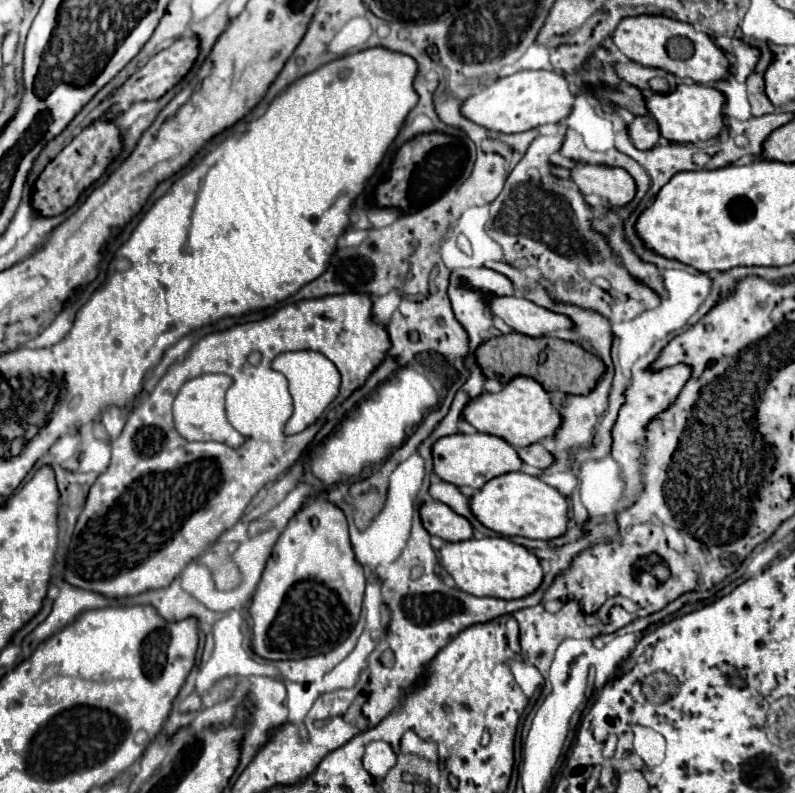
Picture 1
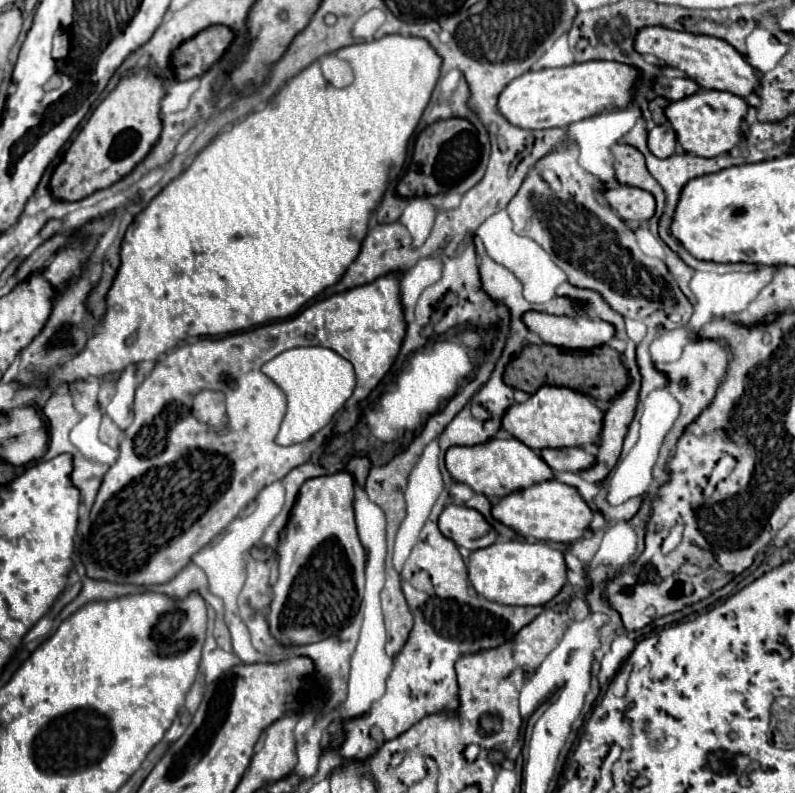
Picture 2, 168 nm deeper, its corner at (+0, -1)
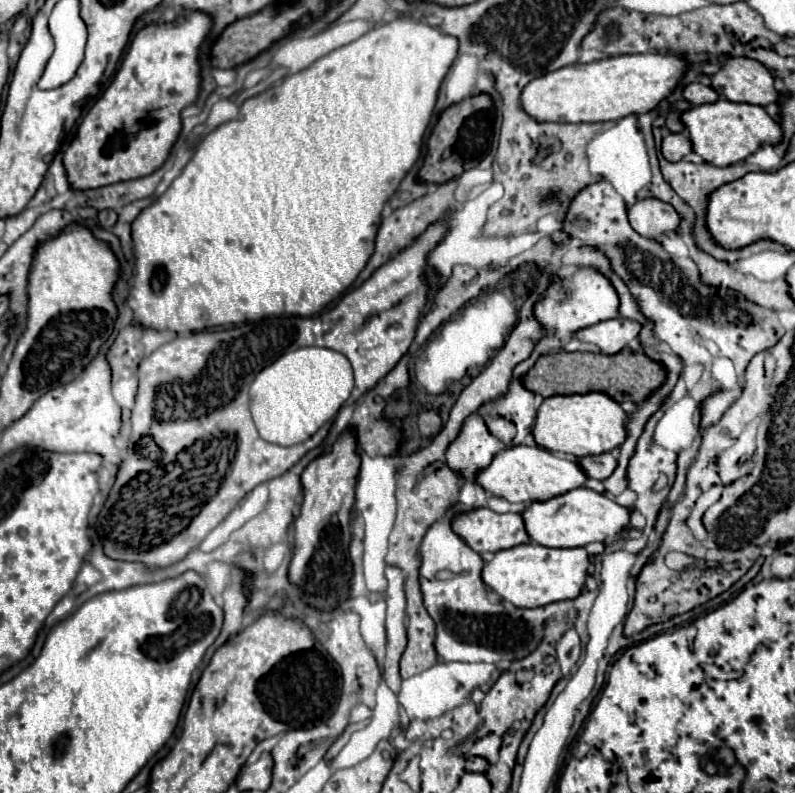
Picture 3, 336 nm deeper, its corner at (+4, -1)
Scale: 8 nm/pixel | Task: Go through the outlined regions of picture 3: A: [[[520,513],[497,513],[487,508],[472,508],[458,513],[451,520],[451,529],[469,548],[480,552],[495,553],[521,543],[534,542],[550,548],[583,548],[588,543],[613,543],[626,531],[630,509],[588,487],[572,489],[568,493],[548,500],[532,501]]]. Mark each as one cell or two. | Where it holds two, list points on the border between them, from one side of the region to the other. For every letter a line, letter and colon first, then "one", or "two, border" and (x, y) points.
A: two, border (520, 513), (524, 530), (530, 541)

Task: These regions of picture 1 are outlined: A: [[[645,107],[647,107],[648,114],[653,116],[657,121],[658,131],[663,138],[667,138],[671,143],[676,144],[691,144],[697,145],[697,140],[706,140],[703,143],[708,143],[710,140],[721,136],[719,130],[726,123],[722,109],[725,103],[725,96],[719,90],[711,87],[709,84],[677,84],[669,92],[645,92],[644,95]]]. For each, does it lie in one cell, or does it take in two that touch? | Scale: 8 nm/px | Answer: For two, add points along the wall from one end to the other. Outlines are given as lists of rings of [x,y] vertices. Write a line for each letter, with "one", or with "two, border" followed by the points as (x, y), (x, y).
A: one

